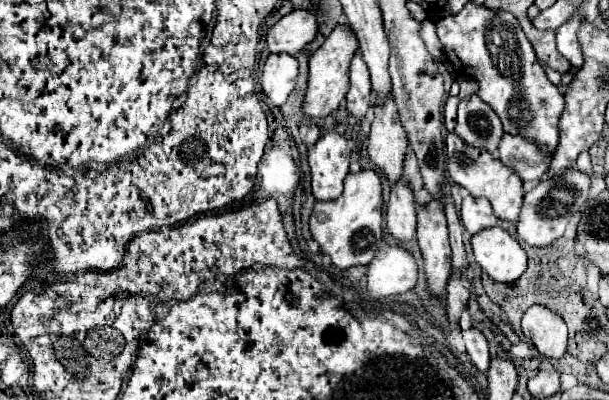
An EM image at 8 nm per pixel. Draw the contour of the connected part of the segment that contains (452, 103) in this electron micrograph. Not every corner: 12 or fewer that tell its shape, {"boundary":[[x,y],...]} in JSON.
{"boundary":[[449,96],[444,103],[444,125],[454,131],[459,101]]}

